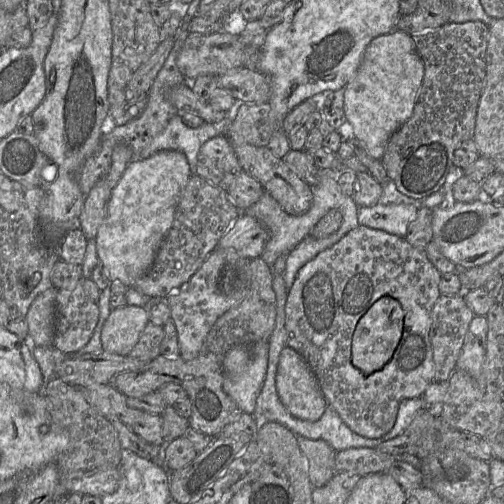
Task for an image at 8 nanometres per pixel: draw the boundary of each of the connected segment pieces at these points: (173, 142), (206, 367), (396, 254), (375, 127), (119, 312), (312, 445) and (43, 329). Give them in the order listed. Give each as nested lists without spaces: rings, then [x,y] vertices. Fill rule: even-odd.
[[[174,115],[168,121],[167,126],[151,140],[137,158],[148,158],[161,150],[180,151],[187,158],[191,174],[195,174],[200,148],[206,141],[215,136],[226,136],[229,123],[231,121],[226,116],[219,122],[204,122],[197,128],[191,128],[184,124],[179,115]]]
[[[260,257],[250,259],[249,266],[251,272],[251,288],[249,294],[239,305],[229,309],[217,319],[207,334],[197,357],[186,361],[180,355],[173,357],[159,355],[138,371],[125,371],[117,374],[112,380],[112,385],[126,397],[139,398],[157,391],[168,382],[179,383],[187,392],[192,404],[192,413],[189,419],[190,426],[194,430],[212,437],[217,437],[226,425],[237,420],[243,411],[223,390],[223,359],[226,353],[237,345],[248,345],[260,340],[268,341],[274,330],[276,319],[276,296],[273,290],[272,267],[268,266]]]
[[[363,225],[348,232],[298,270],[285,305],[286,345],[304,357],[316,375],[327,403],[353,432],[366,438],[379,438],[388,433],[395,424],[400,402],[422,397],[433,381],[435,366],[429,330],[432,309],[440,296],[440,279],[441,274],[428,259],[425,249],[413,247],[403,237]],[[383,296],[391,296],[401,304],[403,331],[389,362],[381,369],[365,374],[352,363],[352,336],[359,319]]]
[[[394,29],[367,46],[353,79],[346,85],[344,112],[355,138],[370,156],[382,160],[391,136],[412,116],[424,78],[424,64],[410,34]]]
[[[126,305],[112,309],[101,331],[105,352],[128,356],[150,321],[148,309]]]
[[[296,436],[299,447],[308,459],[308,473],[313,488],[324,486],[337,473],[336,451],[324,440]]]
[[[51,287],[32,302],[25,321],[32,346],[52,346],[55,334],[55,301],[57,289]]]

